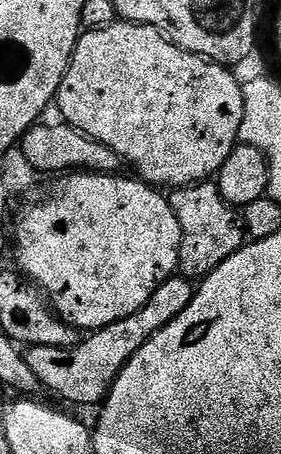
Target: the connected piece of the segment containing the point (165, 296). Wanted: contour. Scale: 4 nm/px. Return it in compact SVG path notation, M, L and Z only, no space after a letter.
M184 276L163 280L151 300L139 308L139 312L123 320L115 320L115 324L107 324L101 330L92 331L72 346L28 347L25 354L27 365L35 376L39 376L42 387L58 394L63 401L74 402L77 406L100 407L131 356L135 356L139 348L143 348L143 344L155 336L155 332L167 328L167 324L171 324L171 320L175 320L175 316L179 316L187 304L191 304L194 289L194 283Z

